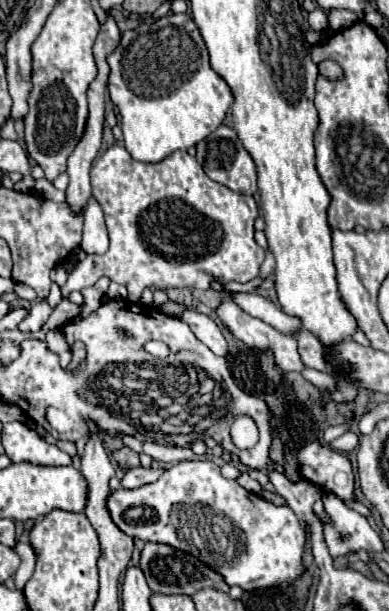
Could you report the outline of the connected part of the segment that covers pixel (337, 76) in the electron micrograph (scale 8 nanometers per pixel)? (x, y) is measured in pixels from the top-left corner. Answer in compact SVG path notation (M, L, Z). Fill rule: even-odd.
M323 60L319 62L319 74L327 80L343 80L343 68L335 60Z

